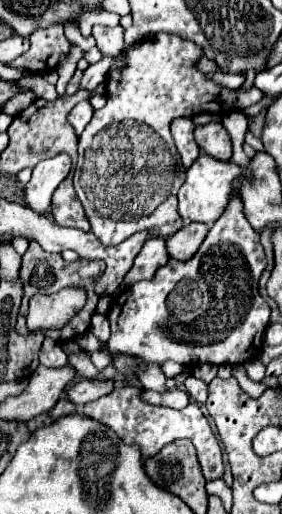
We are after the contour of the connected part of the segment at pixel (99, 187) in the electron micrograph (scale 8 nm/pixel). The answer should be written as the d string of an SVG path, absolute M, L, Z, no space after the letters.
M159 32L153 40L137 42L125 48L123 52L125 66L107 76L105 84L107 104L93 114L93 120L79 138L79 160L73 178L77 196L91 222L91 232L99 238L103 246L117 246L123 240L127 240L131 234L141 230L149 230L151 236L167 238L173 236L183 226L183 220L177 212L177 190L183 182L181 176L183 170L179 162L179 152L169 132L169 126L175 118L209 112L213 110L213 106L217 108L223 106L223 102L227 104L225 112L243 110L251 104L257 104L263 98L263 94L257 88L237 92L229 90L227 86L215 84L213 80L207 80L205 74L197 70L197 62L203 56L205 54L201 46L197 46L195 42L177 38L175 34Z

